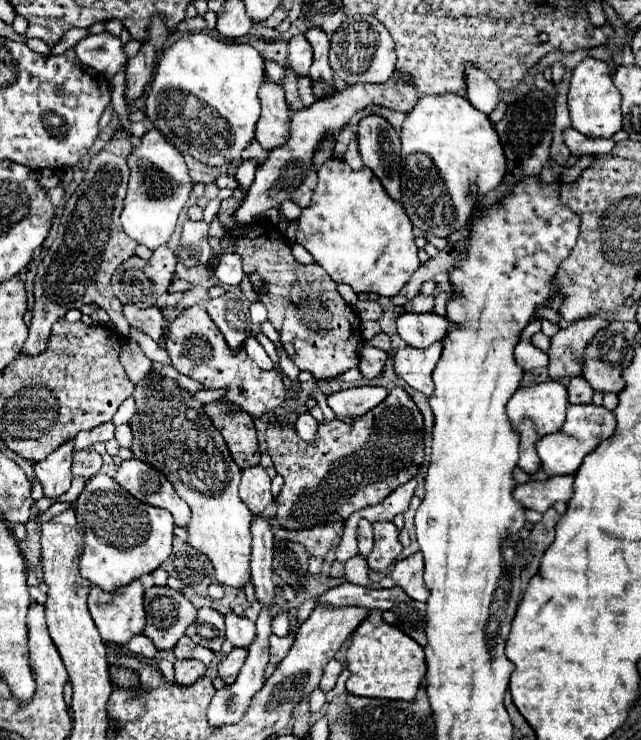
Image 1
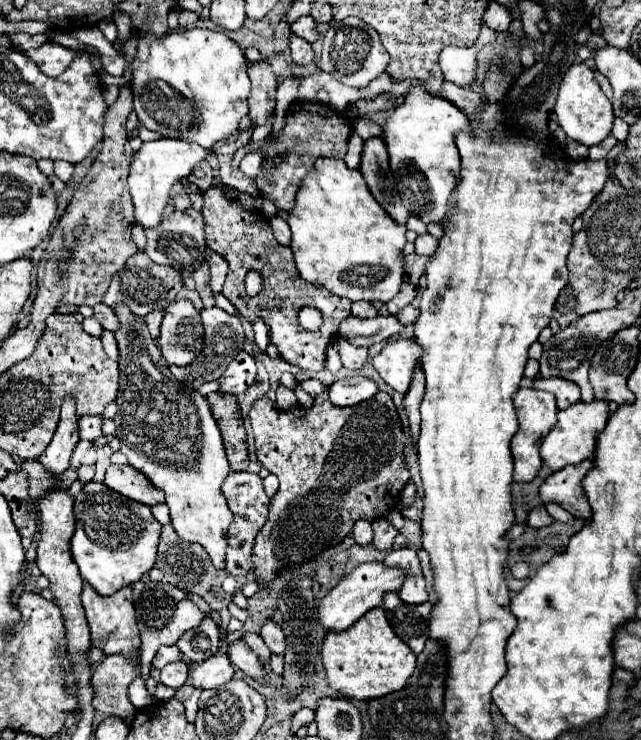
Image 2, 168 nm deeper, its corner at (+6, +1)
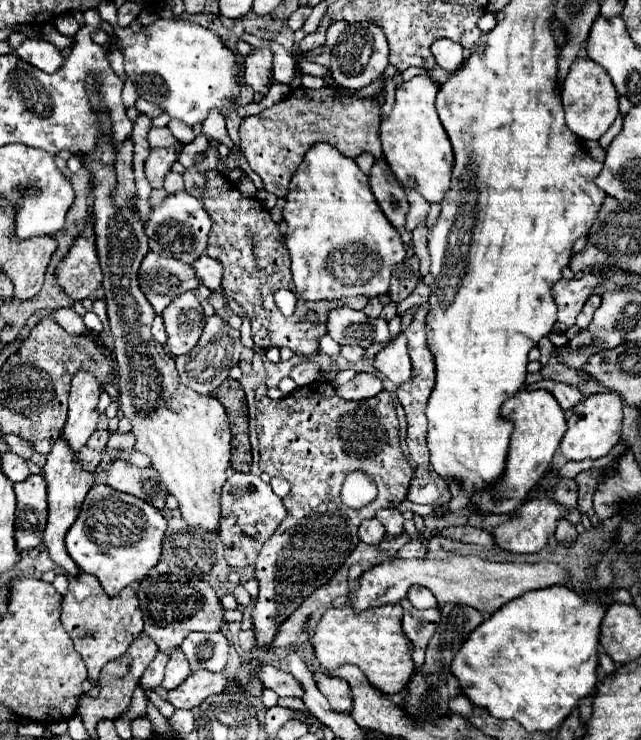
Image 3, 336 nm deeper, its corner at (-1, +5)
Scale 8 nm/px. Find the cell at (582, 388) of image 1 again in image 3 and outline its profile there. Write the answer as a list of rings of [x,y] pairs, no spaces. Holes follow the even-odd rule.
[[[538,381],[534,385],[528,387],[530,391],[534,389],[546,389],[554,395],[554,399],[560,403],[560,407],[566,411],[566,409],[572,409],[574,405],[578,405],[582,401],[582,393],[570,385],[564,385],[564,383],[554,383],[554,381]]]

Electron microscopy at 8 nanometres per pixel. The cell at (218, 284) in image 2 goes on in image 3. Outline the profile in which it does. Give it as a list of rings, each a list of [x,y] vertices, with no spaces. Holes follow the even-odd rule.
[[[202,255],[192,263],[192,269],[196,271],[196,277],[200,279],[200,283],[204,283],[210,291],[220,291],[220,281],[222,281],[220,261],[214,261],[208,255]]]

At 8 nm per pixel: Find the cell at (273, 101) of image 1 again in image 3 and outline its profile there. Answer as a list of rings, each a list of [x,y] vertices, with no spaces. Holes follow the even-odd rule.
[[[270,47],[254,49],[244,59],[244,75],[246,75],[246,85],[266,95],[272,85],[272,49]]]

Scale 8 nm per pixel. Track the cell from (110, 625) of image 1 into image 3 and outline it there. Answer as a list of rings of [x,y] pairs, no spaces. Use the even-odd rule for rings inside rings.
[[[78,573],[76,577],[68,577],[68,593],[62,597],[62,625],[68,631],[74,649],[82,655],[88,679],[92,685],[98,683],[100,671],[108,661],[118,659],[130,643],[142,633],[142,615],[138,607],[138,597],[132,587],[122,589],[120,595],[108,597],[102,585],[88,573]]]

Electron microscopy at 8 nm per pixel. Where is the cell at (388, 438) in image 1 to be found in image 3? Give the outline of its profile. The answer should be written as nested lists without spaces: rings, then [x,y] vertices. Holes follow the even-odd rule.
[[[314,381],[306,387],[300,387],[286,395],[280,401],[272,401],[266,395],[266,385],[260,385],[256,389],[256,427],[258,427],[258,441],[260,441],[260,471],[268,473],[270,477],[284,477],[290,481],[292,489],[282,499],[288,515],[264,543],[258,559],[256,559],[256,579],[260,583],[260,593],[254,601],[252,609],[252,623],[254,623],[254,635],[256,635],[256,649],[252,653],[252,659],[244,663],[234,675],[236,683],[248,691],[248,695],[258,697],[264,691],[264,685],[256,677],[256,671],[262,665],[280,667],[280,659],[276,653],[270,651],[270,645],[280,629],[280,623],[296,611],[298,605],[304,603],[306,597],[310,597],[318,587],[326,585],[328,579],[336,573],[336,569],[344,563],[344,559],[354,551],[358,545],[358,525],[364,519],[372,519],[374,513],[382,507],[398,507],[406,499],[408,483],[414,475],[410,463],[406,461],[402,449],[400,449],[400,435],[398,435],[398,417],[392,403],[392,397],[388,391],[382,391],[380,395],[364,401],[346,401],[340,399],[334,391],[334,387],[328,381]],[[362,469],[368,473],[376,485],[378,485],[378,497],[372,505],[354,511],[340,501],[340,487],[348,473]]]

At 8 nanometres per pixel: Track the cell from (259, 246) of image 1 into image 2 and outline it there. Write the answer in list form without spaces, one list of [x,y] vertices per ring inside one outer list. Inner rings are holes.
[[[211,187],[203,193],[203,219],[205,219],[205,239],[207,247],[215,253],[223,255],[229,263],[229,275],[223,287],[223,295],[245,315],[249,321],[261,317],[269,327],[269,339],[279,349],[279,355],[303,369],[317,373],[325,367],[327,361],[327,347],[337,341],[339,337],[339,325],[343,319],[349,317],[351,301],[341,299],[327,291],[321,285],[313,285],[305,279],[301,279],[291,247],[285,247],[277,243],[273,237],[273,231],[269,227],[269,221],[259,211],[245,211],[243,205],[237,199],[229,199],[221,187]],[[249,269],[257,269],[263,273],[265,289],[257,297],[249,297],[245,293],[245,273]],[[301,307],[315,307],[323,315],[323,323],[317,331],[307,331],[299,325],[299,309]]]

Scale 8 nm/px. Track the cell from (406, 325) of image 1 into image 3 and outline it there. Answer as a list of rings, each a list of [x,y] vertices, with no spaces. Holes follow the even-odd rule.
[[[336,307],[328,313],[328,335],[338,345],[370,347],[388,339],[388,323],[380,317],[370,319],[362,311],[350,307]]]

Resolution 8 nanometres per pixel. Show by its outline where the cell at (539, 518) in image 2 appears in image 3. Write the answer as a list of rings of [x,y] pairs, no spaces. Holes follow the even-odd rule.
[[[562,519],[562,521],[558,523],[558,527],[556,527],[556,539],[558,539],[558,543],[562,543],[562,545],[570,545],[570,543],[576,541],[576,537],[578,537],[576,527],[574,527],[570,521]]]

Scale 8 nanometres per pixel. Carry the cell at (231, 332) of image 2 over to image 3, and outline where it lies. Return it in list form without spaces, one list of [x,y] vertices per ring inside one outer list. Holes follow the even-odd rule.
[[[212,315],[212,317],[208,317],[204,333],[202,333],[200,341],[196,343],[196,347],[190,349],[186,355],[180,355],[174,359],[176,371],[180,373],[180,379],[184,379],[184,383],[188,387],[192,387],[194,391],[198,391],[200,395],[212,395],[216,391],[216,387],[220,387],[222,381],[228,379],[230,367],[234,367],[240,359],[240,351],[242,351],[240,331],[226,325],[218,315]]]

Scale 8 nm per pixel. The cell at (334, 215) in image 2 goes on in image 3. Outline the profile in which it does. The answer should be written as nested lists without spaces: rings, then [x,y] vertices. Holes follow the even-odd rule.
[[[328,143],[312,145],[290,181],[282,213],[288,225],[286,245],[292,259],[292,275],[298,297],[320,301],[366,295],[372,299],[388,291],[392,269],[398,261],[404,261],[406,249],[400,241],[400,233],[388,223],[388,219],[384,219],[380,207],[376,207],[374,195],[368,187],[368,177],[352,159],[344,157]]]

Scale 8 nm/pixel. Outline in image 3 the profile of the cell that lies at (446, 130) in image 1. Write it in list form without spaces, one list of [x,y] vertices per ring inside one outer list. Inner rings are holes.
[[[418,75],[410,81],[404,81],[396,89],[396,101],[390,115],[384,117],[378,127],[384,159],[390,165],[392,173],[402,185],[416,189],[428,203],[440,203],[444,197],[454,163],[452,145],[434,107],[436,93],[438,87],[428,75]]]

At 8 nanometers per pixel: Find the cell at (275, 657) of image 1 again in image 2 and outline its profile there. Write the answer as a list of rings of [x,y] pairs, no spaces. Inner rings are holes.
[[[245,633],[243,637],[245,637],[245,641],[249,641],[249,647],[259,655],[261,661],[267,661],[271,657],[271,651],[265,645],[265,641],[261,639],[261,635],[257,635],[257,633]]]

